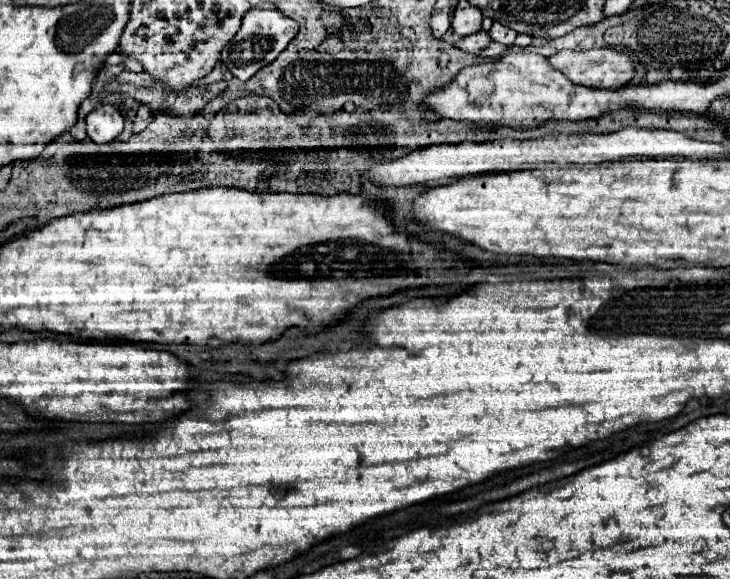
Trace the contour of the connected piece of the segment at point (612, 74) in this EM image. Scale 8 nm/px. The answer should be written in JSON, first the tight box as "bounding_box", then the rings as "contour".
{"bounding_box":[549,48,633,90],"contour":[[[593,48],[589,52],[557,52],[549,64],[563,72],[573,84],[617,90],[633,78],[633,62],[627,54],[613,48]]]}

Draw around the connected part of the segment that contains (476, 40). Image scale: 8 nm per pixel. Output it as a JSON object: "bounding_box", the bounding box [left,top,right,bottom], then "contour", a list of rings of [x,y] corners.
{"bounding_box":[455,30,493,54],"contour":[[[479,30],[479,32],[475,32],[475,34],[471,34],[471,36],[465,36],[461,42],[457,42],[455,46],[457,48],[461,48],[461,50],[465,50],[465,52],[473,52],[473,54],[481,54],[489,44],[493,42],[493,38],[489,36],[489,32],[485,32],[485,30]]]}

